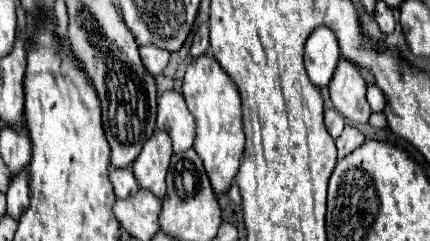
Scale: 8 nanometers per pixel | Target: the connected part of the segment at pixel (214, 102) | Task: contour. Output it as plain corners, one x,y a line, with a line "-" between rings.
204,54
190,62
182,84
182,94
188,104
188,110
196,118
194,150
204,160
204,168
212,182
214,192
216,194
226,192
238,172
246,140
240,92
236,92
236,84
232,84
232,80
228,80
228,74
216,64
216,58

